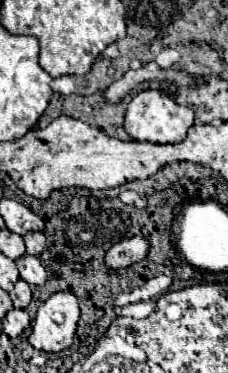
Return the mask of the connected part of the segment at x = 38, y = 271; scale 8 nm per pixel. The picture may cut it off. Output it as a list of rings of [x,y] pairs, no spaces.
[[[22,255],[20,259],[16,259],[16,265],[20,269],[20,277],[30,283],[30,285],[44,285],[48,273],[44,269],[44,265],[40,263],[38,257],[34,255]]]

